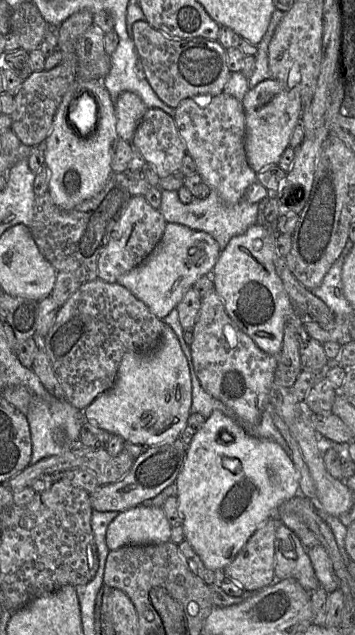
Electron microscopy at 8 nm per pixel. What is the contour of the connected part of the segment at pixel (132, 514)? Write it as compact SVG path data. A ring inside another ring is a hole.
M138 505L120 512L106 532L108 548L160 544L170 541L171 528L162 507Z

